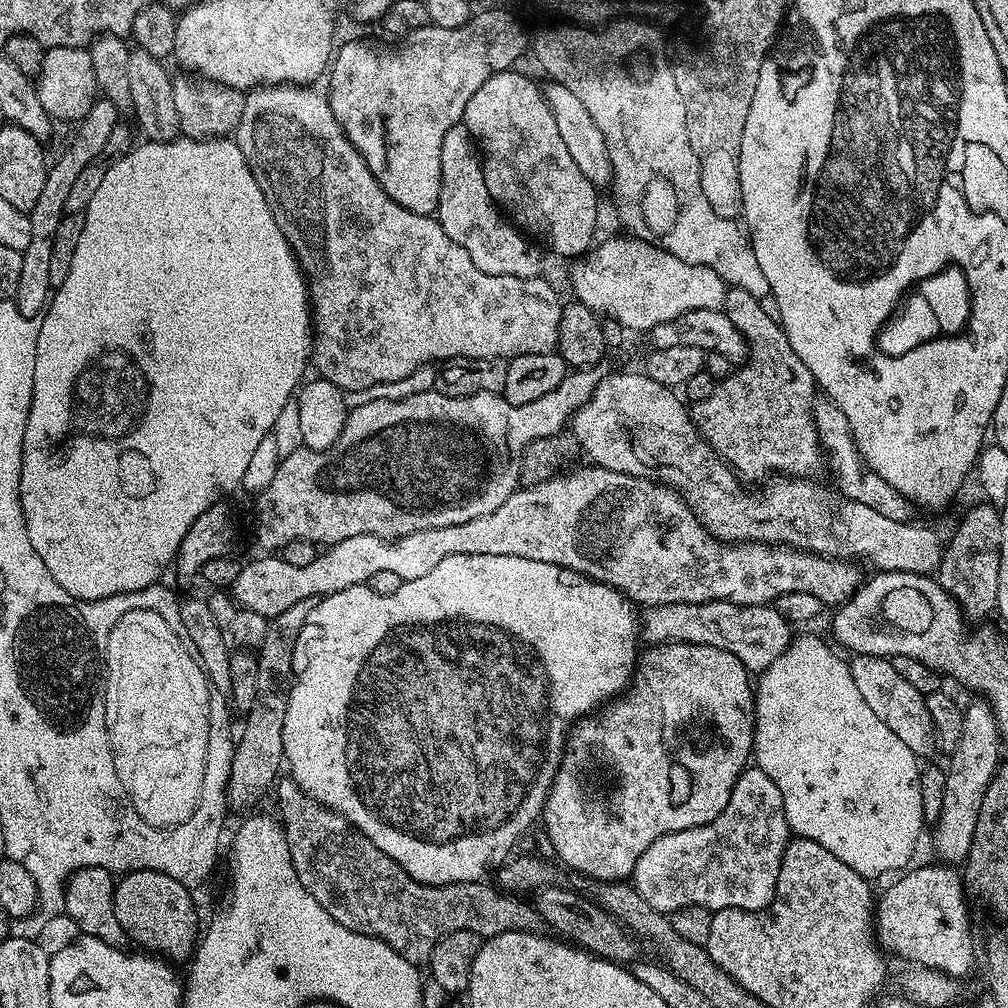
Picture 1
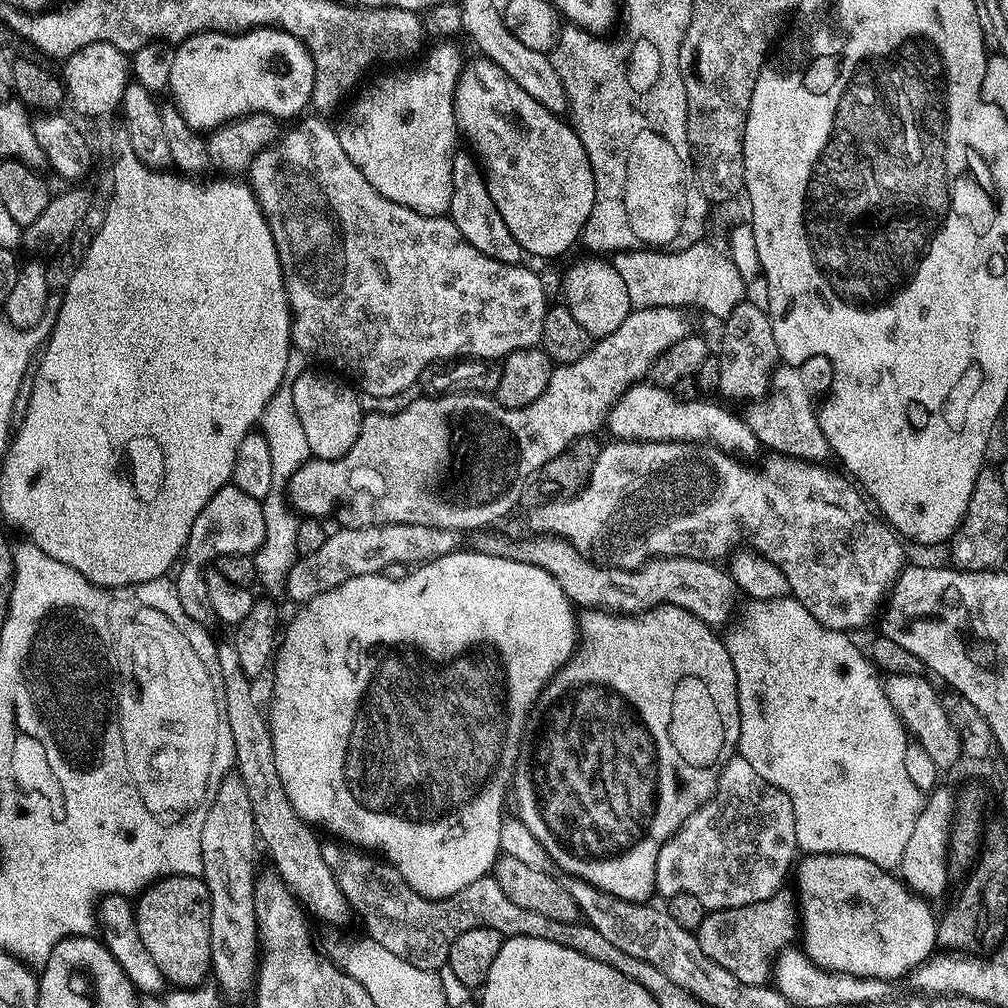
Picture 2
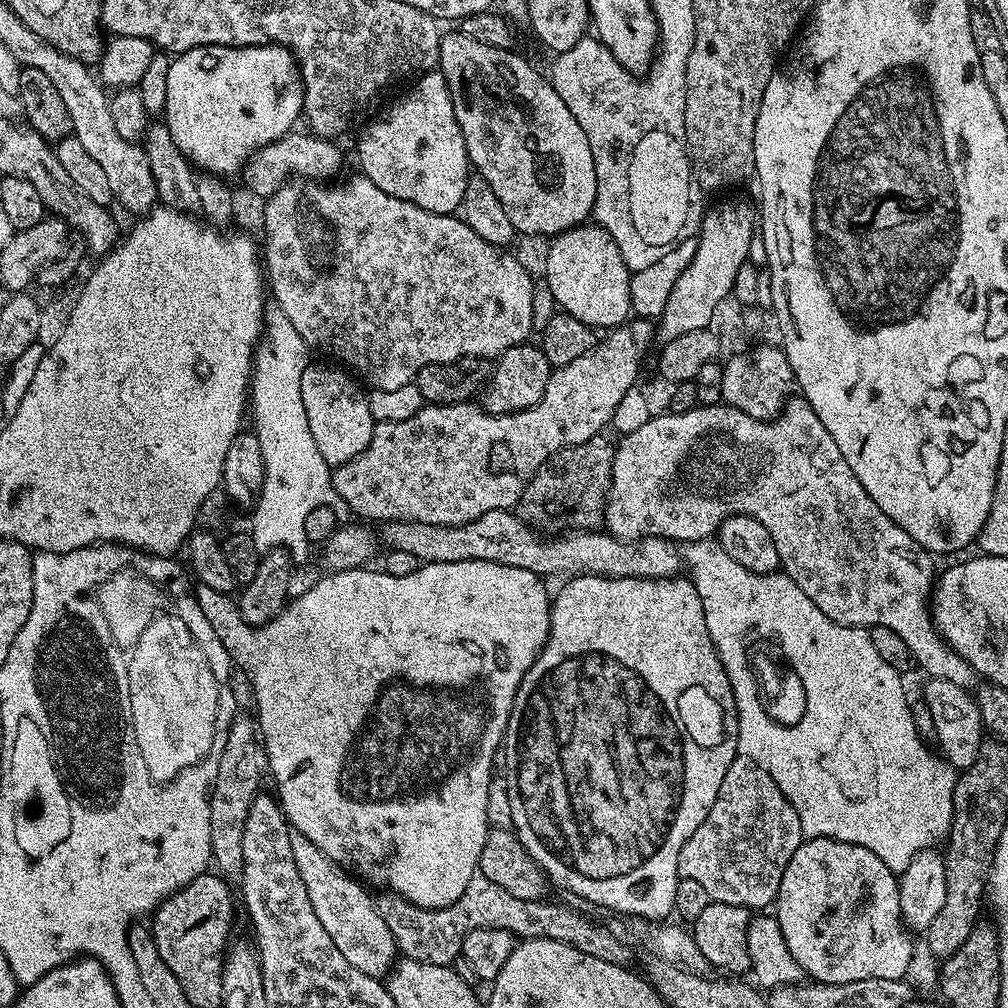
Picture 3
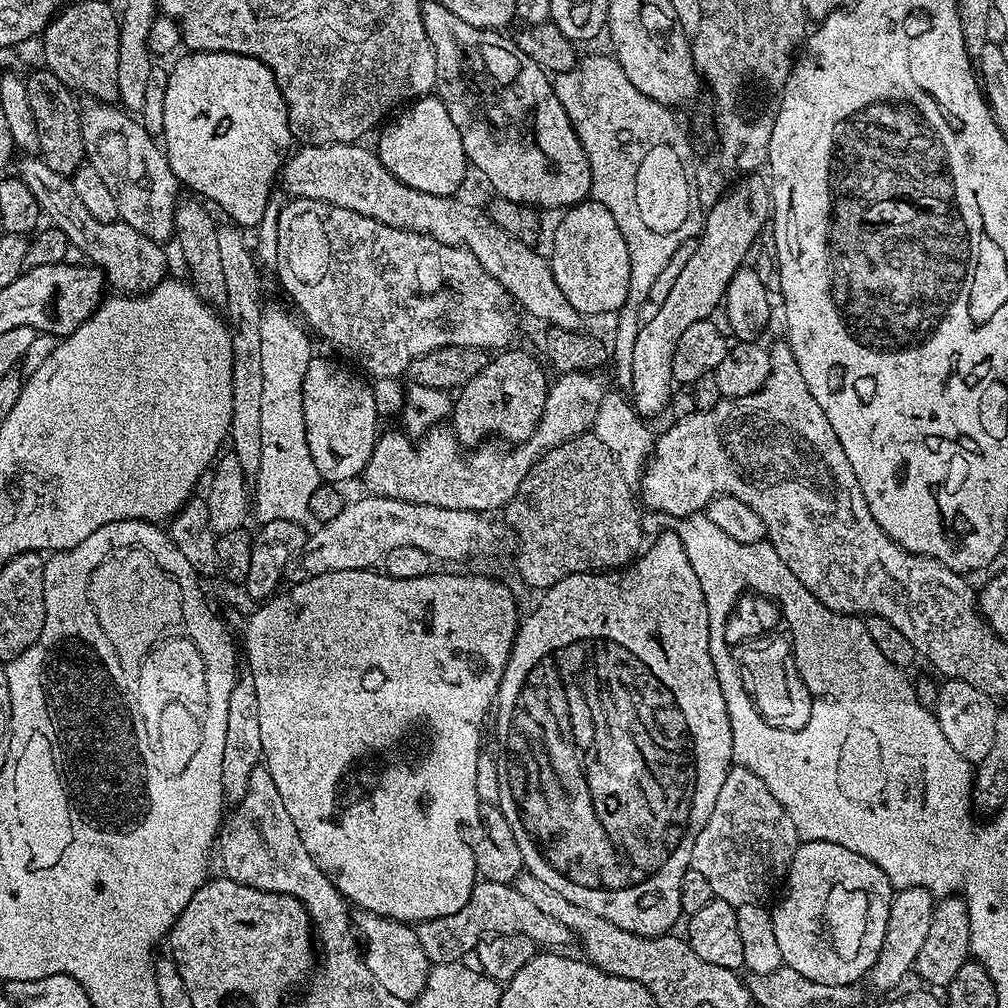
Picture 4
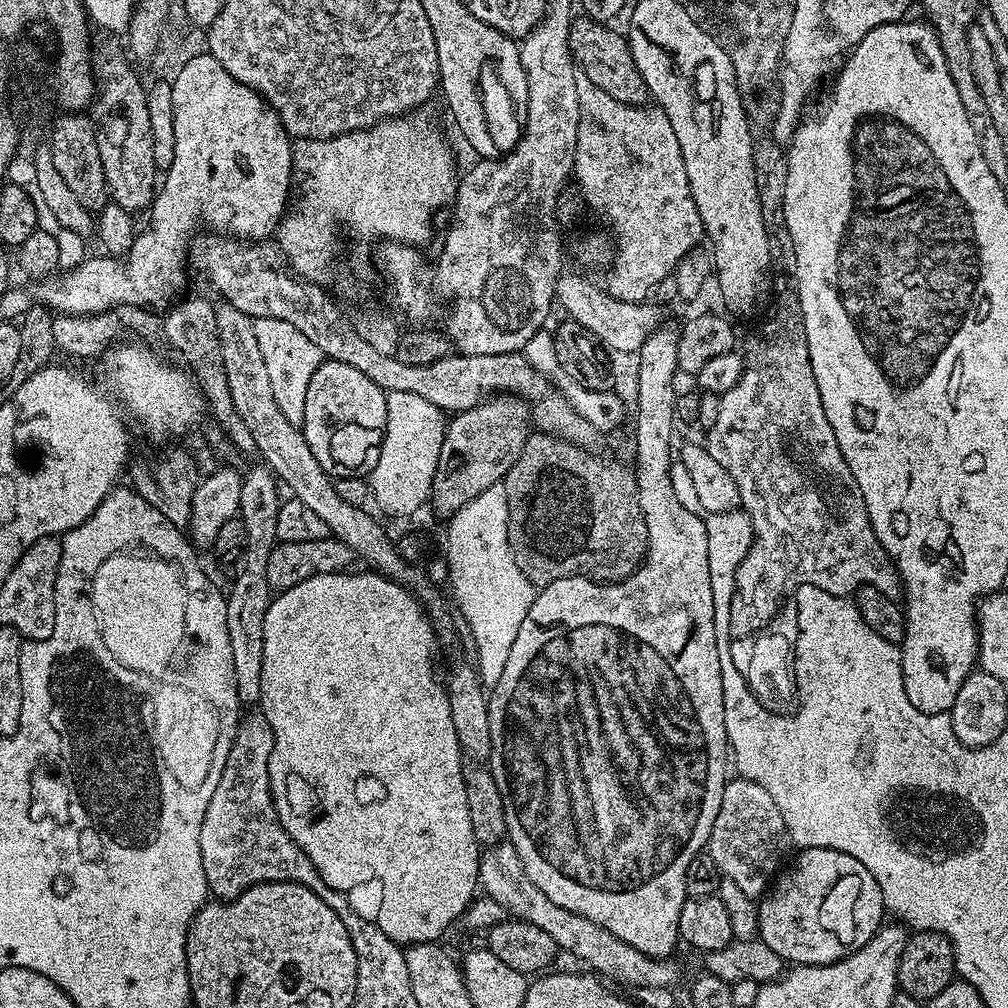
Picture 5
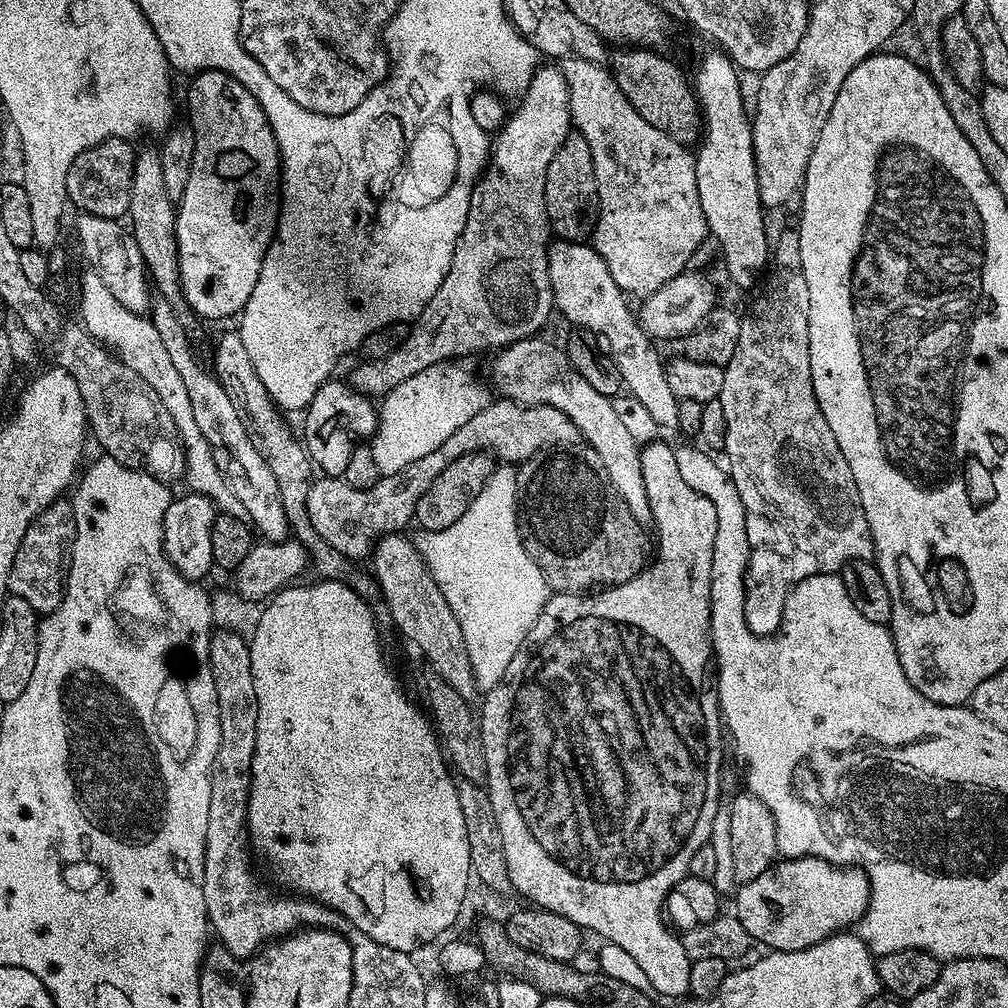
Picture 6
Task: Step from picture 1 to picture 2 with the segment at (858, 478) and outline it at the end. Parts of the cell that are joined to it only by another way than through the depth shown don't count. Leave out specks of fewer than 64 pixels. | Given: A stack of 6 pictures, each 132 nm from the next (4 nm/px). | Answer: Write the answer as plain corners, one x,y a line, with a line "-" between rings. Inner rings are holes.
782,366
773,379
772,395
765,408
760,408
749,419
752,433
758,434
759,443
765,449
780,452
781,457
798,462
822,464
831,455
831,448
825,434
820,429
817,409
812,409
812,396
808,393
808,384
800,377
801,369
796,366

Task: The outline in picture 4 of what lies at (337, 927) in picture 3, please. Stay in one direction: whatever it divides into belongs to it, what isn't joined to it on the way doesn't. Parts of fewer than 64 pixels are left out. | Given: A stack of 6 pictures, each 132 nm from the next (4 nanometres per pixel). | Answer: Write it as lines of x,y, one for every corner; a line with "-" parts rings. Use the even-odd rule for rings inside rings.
357,911
354,916
354,928
362,941
362,951
366,966
374,978
394,998
402,998
415,1002
426,986
429,963
422,950
422,942
418,942
415,927
404,923
403,920
391,920
373,912

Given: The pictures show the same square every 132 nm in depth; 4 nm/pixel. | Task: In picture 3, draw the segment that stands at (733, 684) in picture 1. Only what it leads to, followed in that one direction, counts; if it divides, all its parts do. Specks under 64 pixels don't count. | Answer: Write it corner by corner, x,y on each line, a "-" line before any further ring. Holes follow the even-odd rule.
574,576
567,581
568,584
560,593
555,593
551,601
552,613
550,614
550,630
548,631
548,641
544,643
544,649
536,655
536,660
526,670
522,682
516,691
514,706
510,710
508,725
504,731
504,742
502,745
502,764
504,769
502,775
508,793
510,794
510,814
512,815
512,828
516,837
522,842
522,846
534,858
537,866
544,871
545,876
553,885
565,888
568,892
573,892
580,900
585,900
588,904
597,904
600,908
609,908
612,912
621,912
624,916
637,916
640,920
647,922
664,922
673,915
674,912
674,890
681,880
678,870
678,854
682,854
682,846
690,842
690,834
706,822
706,814
710,814
710,806
714,806
714,798
718,798
718,790
722,790
722,778
726,778
726,770
738,755
736,747
736,703
734,702
734,690
730,686
730,678
720,661
720,655
716,653
714,642
710,638
710,630
706,630
706,614
702,610
702,598
698,598
698,590
692,584
691,579
684,578
665,578
662,580
642,580
638,576
630,578
611,580
604,576

